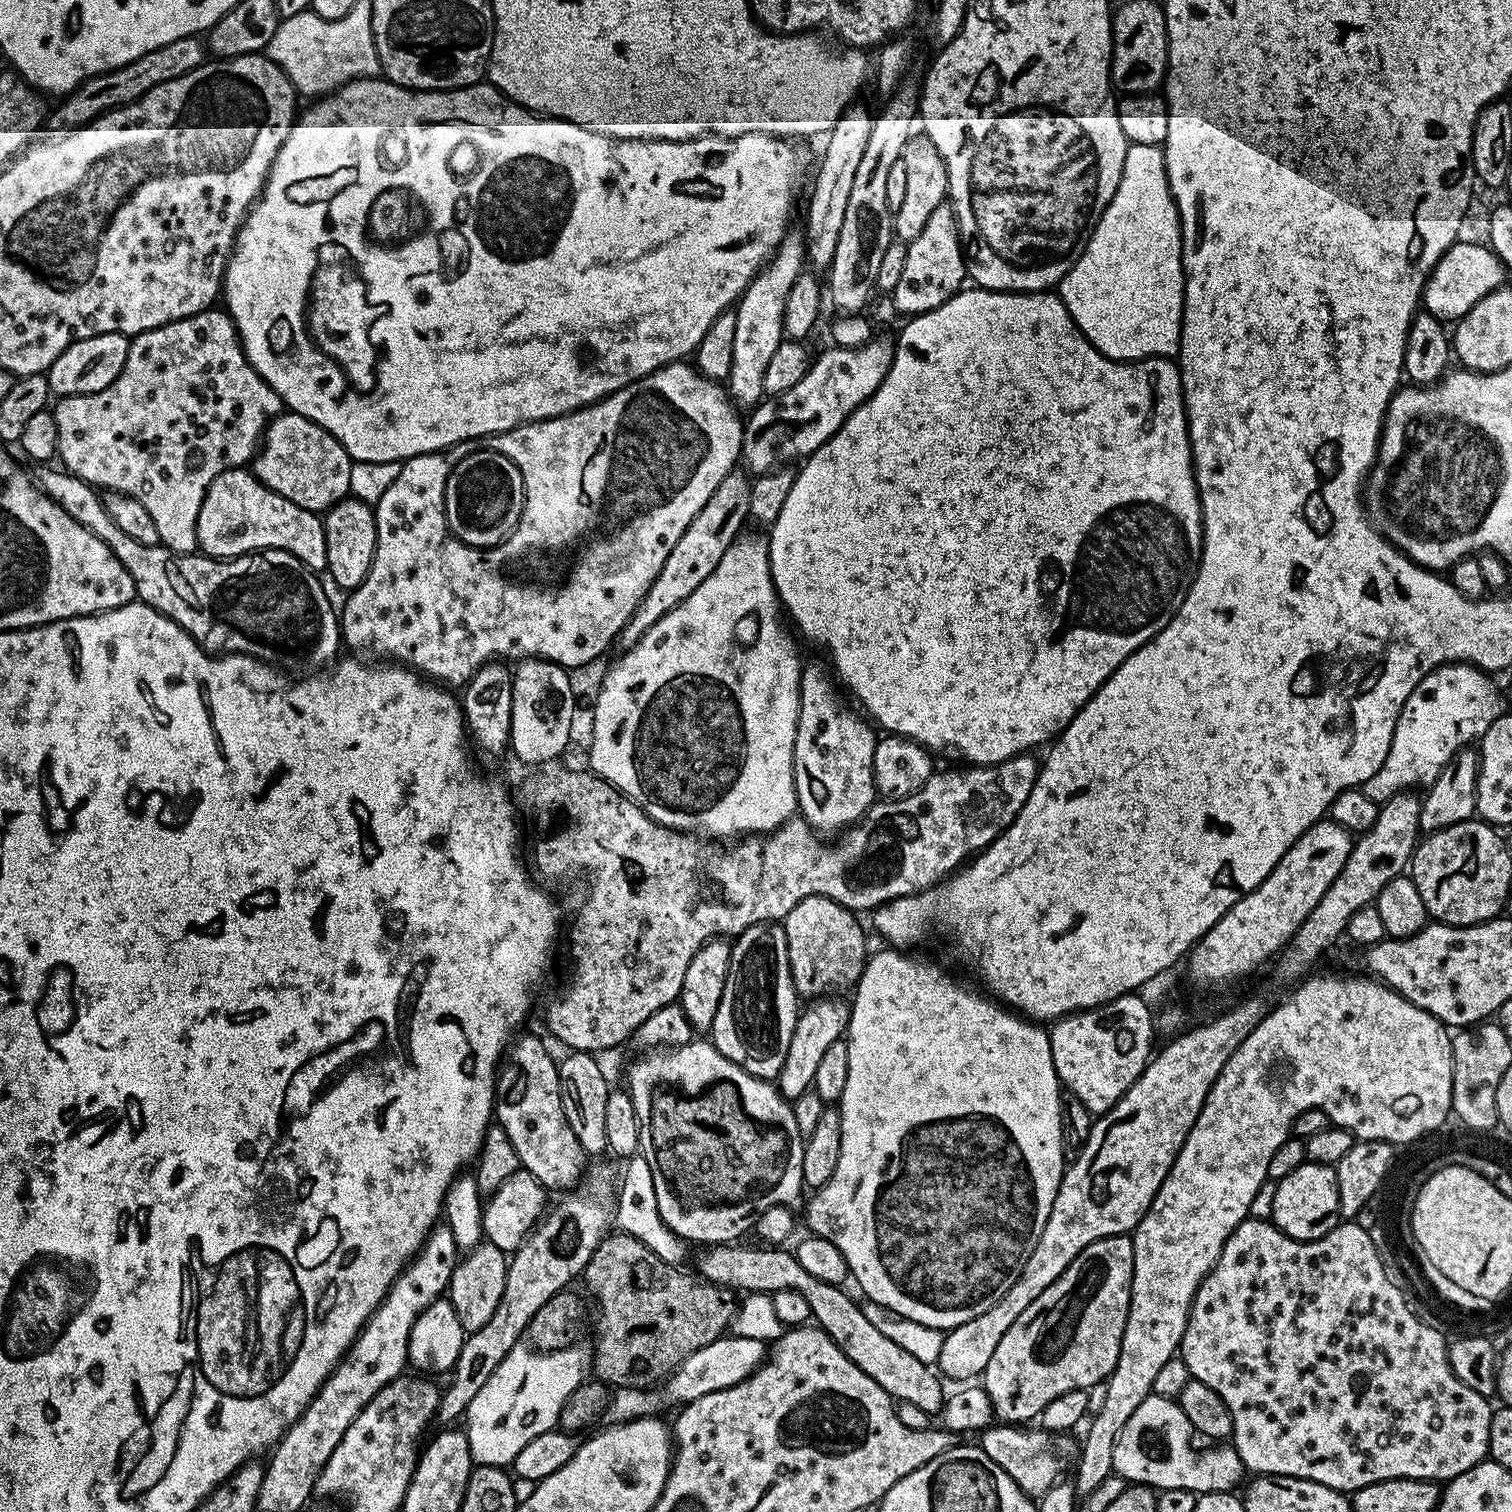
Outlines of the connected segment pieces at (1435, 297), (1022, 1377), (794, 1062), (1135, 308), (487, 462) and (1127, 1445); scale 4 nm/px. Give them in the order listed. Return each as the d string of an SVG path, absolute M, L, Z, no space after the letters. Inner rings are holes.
M1457 242L1450 245L1442 254L1440 260L1432 268L1428 281L1424 283L1423 311L1434 314L1434 318L1438 318L1441 322L1461 320L1474 306L1474 302L1482 302L1486 294L1490 294L1505 283L1504 263L1494 255L1491 248L1483 243L1480 244Z
M1131 1235L1107 1236L1086 1246L1086 1250L1066 1266L1064 1273L1018 1314L1014 1326L1002 1334L1002 1342L998 1342L982 1377L993 1413L1004 1419L1001 1421L1012 1426L1024 1422L1020 1420L1035 1421L1043 1408L1059 1395L1080 1389L1092 1390L1095 1384L1103 1385L1107 1381L1118 1362L1122 1334L1128 1321L1133 1274Z
M816 998L811 1001L808 1009L801 1011L796 1017L794 1034L790 1034L790 1050L786 1050L786 1060L782 1062L782 1070L778 1077L778 1087L789 1102L794 1102L803 1092L811 1089L814 1073L826 1049L835 1040L845 1035L848 1027L850 1004L845 1000L828 1000L832 998Z
M1129 143L1126 162L1122 166L1122 178L1118 182L1118 190L1114 190L1114 198L1110 206L1106 206L1100 220L1092 229L1090 235L1084 240L1084 250L1074 266L1061 278L1058 285L1058 295L1066 306L1070 318L1079 326L1080 332L1102 353L1111 360L1146 360L1149 356L1163 356L1172 358L1180 351L1180 331L1182 330L1182 314L1184 313L1184 271L1182 270L1182 238L1180 237L1180 215L1172 195L1168 189L1166 178L1166 162L1164 150L1161 145L1138 145Z
M481 447L481 452L465 451L446 478L444 517L448 529L472 548L492 548L507 540L515 530L524 505L524 483L518 466L506 454Z
M1159 1394L1147 1396L1142 1402L1142 1406L1138 1406L1138 1410L1134 1410L1134 1414L1130 1414L1130 1422L1126 1422L1126 1426L1122 1426L1122 1430L1114 1442L1113 1473L1126 1482L1147 1484L1153 1490L1181 1488L1197 1494L1233 1491L1237 1487L1235 1484L1246 1476L1244 1463L1242 1458L1238 1458L1236 1449L1231 1446L1208 1446L1212 1448L1200 1449L1196 1445L1195 1439L1197 1440L1197 1437L1194 1435L1190 1418L1186 1418L1186 1414L1182 1414L1179 1403L1175 1399L1167 1400L1166 1397L1159 1396Z

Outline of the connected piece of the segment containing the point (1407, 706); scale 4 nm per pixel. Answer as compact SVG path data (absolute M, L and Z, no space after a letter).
M1467 662L1441 664L1431 672L1423 673L1418 686L1414 686L1412 693L1404 697L1402 710L1396 714L1394 734L1388 741L1386 758L1380 761L1380 767L1375 769L1362 785L1365 794L1371 800L1383 802L1401 790L1416 790L1419 789L1419 784L1433 784L1438 774L1442 774L1446 762L1450 762L1456 752L1479 741L1480 737L1486 734L1486 730L1490 730L1492 723L1505 715L1504 700L1500 697L1499 690L1492 685L1492 680L1493 677L1485 672L1483 667Z

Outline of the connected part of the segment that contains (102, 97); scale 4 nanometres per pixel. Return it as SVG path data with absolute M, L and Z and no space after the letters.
M199 35L178 38L178 42L170 42L158 50L150 50L142 58L130 62L121 68L104 72L101 76L92 76L74 92L63 97L60 109L56 112L56 120L71 130L81 124L89 124L92 120L111 112L113 108L122 108L125 104L133 104L142 98L154 86L162 82L170 82L170 78L182 78L182 74L190 74L190 70L200 67L206 60L206 44Z

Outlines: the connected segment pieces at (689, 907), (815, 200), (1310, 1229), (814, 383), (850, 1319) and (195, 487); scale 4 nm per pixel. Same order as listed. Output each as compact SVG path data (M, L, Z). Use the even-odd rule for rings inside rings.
M1021 754L1010 758L1001 764L989 764L987 766L952 766L949 772L933 771L931 778L926 781L917 792L910 793L901 800L885 800L873 803L872 807L860 817L855 826L849 826L835 837L836 840L827 848L821 837L802 818L793 818L781 824L779 828L763 836L760 834L748 834L737 839L733 848L727 848L724 842L708 842L703 844L699 835L689 834L684 830L665 828L656 820L652 820L644 812L640 805L634 803L629 796L619 792L610 781L603 780L591 770L585 772L558 772L548 776L540 776L537 780L528 780L524 784L524 804L533 808L536 812L544 814L558 814L562 812L568 818L568 824L561 832L556 833L551 840L544 840L536 848L536 872L535 875L541 881L544 880L581 880L588 887L588 893L584 901L576 908L576 917L572 920L572 929L568 932L568 940L572 945L568 952L576 963L576 969L568 980L561 996L556 996L548 1004L544 1012L544 1020L548 1028L565 1044L565 1049L573 1052L590 1052L601 1054L607 1048L616 1048L623 1040L631 1041L636 1034L636 1028L650 1018L658 1010L675 1005L680 998L682 990L682 978L686 978L686 966L690 966L690 958L698 954L698 950L707 940L713 938L735 938L755 924L783 921L784 917L794 910L794 906L802 898L811 896L825 896L849 910L861 910L869 908L875 910L890 900L896 900L899 896L912 896L915 892L921 892L924 888L931 888L940 883L949 874L961 867L973 854L979 853L1000 837L1005 830L1019 816L1022 806L1030 798L1030 790L1036 785L1038 760L1035 755Z
M853 102L845 108L832 131L827 133L828 145L820 156L820 169L816 172L816 181L813 182L812 193L808 196L808 213L804 216L802 229L806 237L806 260L813 269L827 270L832 267L834 250L838 250L838 234L842 230L850 189L854 187L854 174L858 171L862 153L866 151L866 141L870 138L872 118L871 111L867 112L859 102Z
M1306 1162L1286 1174L1286 1178L1275 1181L1274 1206L1270 1217L1280 1231L1295 1240L1317 1240L1341 1223L1342 1217L1338 1206L1338 1178L1336 1169L1330 1164Z
M867 342L859 348L830 347L829 352L824 352L820 357L813 359L808 366L808 372L790 390L777 396L768 396L763 402L756 405L747 413L744 420L744 437L740 447L740 460L743 467L753 477L764 476L781 466L791 465L794 461L803 461L813 456L832 435L846 422L846 418L860 404L865 404L869 398L882 386L886 374L892 365L893 349L883 348L875 342Z
M744 1242L705 1247L701 1251L704 1253L700 1256L699 1275L711 1284L719 1284L721 1288L741 1288L744 1294L771 1294L784 1288L802 1294L812 1311L811 1319L840 1347L842 1354L846 1354L846 1358L850 1358L850 1362L854 1362L862 1374L870 1374L870 1378L874 1378L874 1382L878 1382L878 1386L882 1386L893 1401L918 1406L929 1414L939 1413L944 1406L946 1392L940 1389L941 1377L929 1365L918 1362L910 1350L902 1350L898 1342L886 1338L886 1334L882 1334L882 1330L870 1322L867 1311L859 1308L843 1292L845 1289L841 1285L818 1282L818 1278L806 1274L806 1270L798 1266L795 1251L783 1252L780 1246L760 1247L764 1248L747 1248Z
M216 306L209 308L207 312L199 312L193 316L170 322L166 326L158 326L154 330L140 332L131 337L126 362L122 366L118 378L114 378L114 382L110 382L110 386L106 386L106 390L98 390L94 394L85 396L66 396L57 399L55 404L54 415L58 422L56 456L58 460L61 460L59 463L72 475L77 476L80 480L85 480L87 484L91 484L97 489L121 492L124 496L142 502L142 506L146 506L147 512L150 513L150 518L154 518L154 526L158 526L160 544L170 549L171 552L185 554L197 551L198 510L202 510L202 502L206 498L206 490L210 486L210 482L214 482L214 478L218 478L218 474L225 468L239 468L247 465L258 451L258 445L261 443L268 421L273 420L282 411L280 395L258 375L254 366L250 366L243 348L240 347L240 335L236 333L231 316L227 311Z

